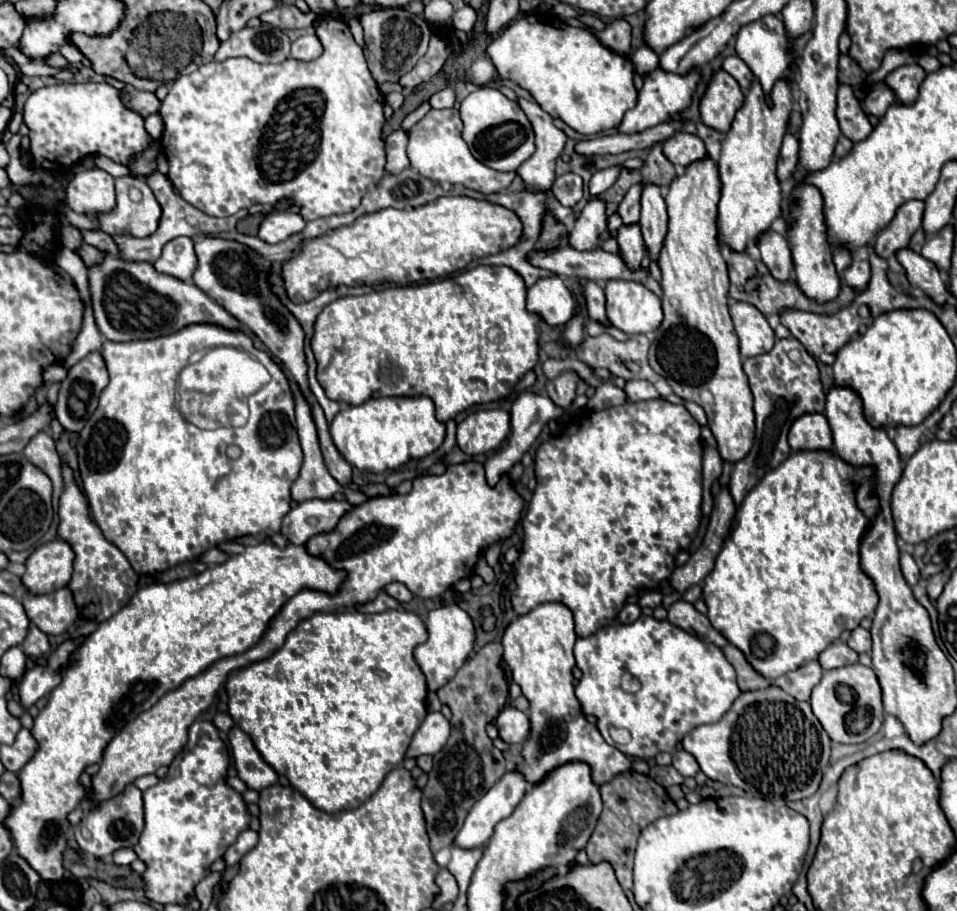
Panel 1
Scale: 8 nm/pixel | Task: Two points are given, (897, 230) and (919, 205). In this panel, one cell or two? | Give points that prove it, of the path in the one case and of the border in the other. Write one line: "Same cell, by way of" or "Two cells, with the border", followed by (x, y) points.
Same cell, by way of (901, 214)

